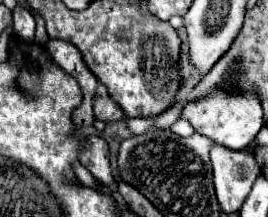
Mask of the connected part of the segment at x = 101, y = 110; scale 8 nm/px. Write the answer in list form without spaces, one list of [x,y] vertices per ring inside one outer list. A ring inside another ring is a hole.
[[[104,85],[96,87],[96,95],[94,95],[94,117],[104,121],[104,123],[112,123],[112,121],[120,121],[124,117],[122,109],[112,101],[112,97],[108,95]]]

